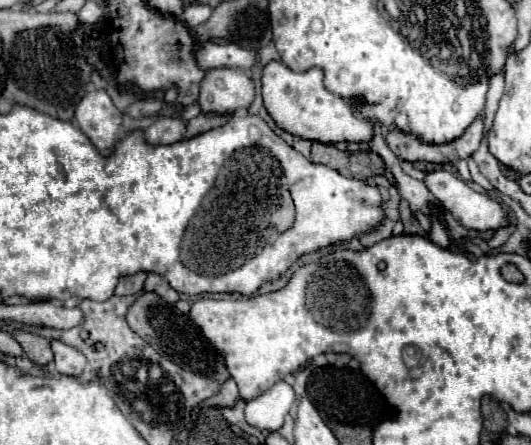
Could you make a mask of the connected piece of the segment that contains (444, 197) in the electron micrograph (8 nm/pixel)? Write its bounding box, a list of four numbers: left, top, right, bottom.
[424,170,506,230]

